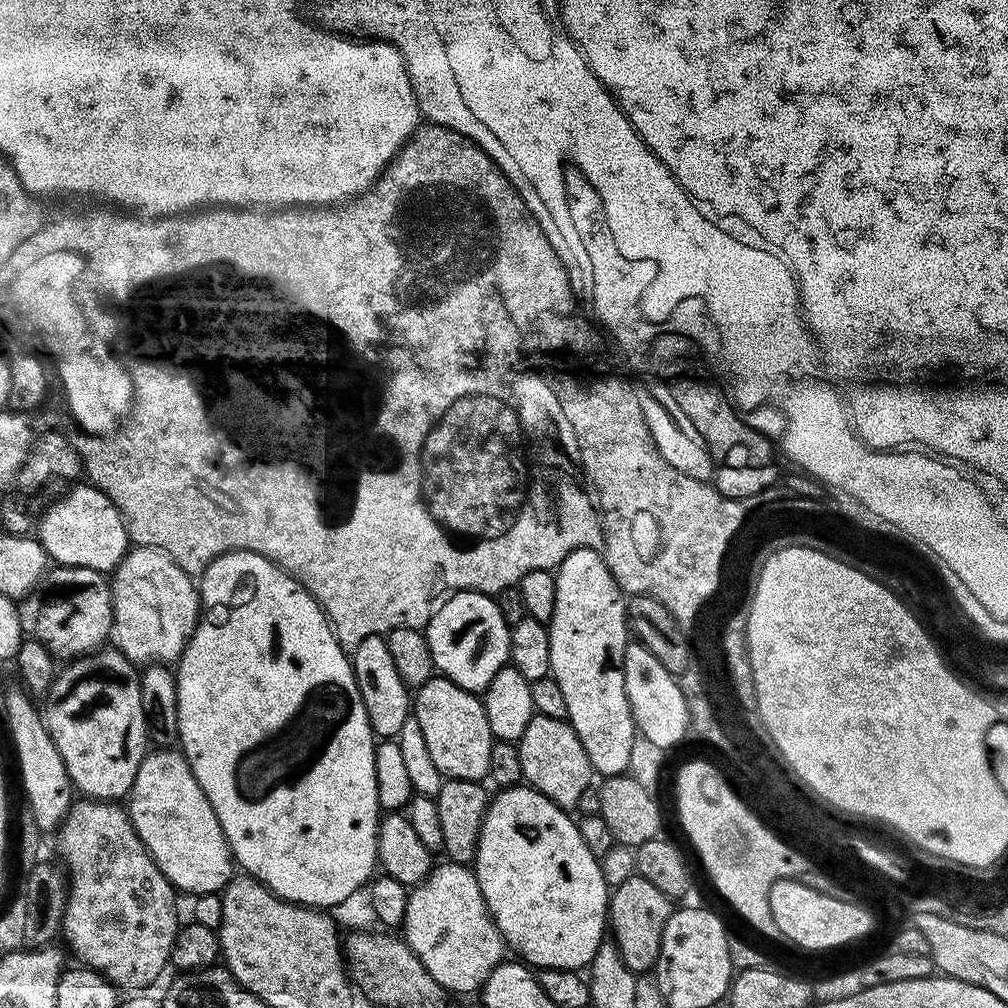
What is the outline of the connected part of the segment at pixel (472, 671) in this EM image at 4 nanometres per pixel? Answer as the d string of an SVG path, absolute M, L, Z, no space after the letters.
M482 592L449 595L436 609L426 629L435 671L467 692L483 693L490 686L494 674L509 663L509 631L510 626L502 618L491 595Z

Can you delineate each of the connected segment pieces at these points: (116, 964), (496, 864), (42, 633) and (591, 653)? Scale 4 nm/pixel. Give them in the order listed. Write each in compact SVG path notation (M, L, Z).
M87 798L77 799L68 808L68 813L64 823L60 825L55 833L56 852L60 855L62 863L68 867L68 876L66 875L66 902L65 914L62 925L62 939L68 943L67 951L77 956L79 963L83 967L91 968L93 972L98 972L106 977L111 984L115 984L117 989L132 988L128 990L144 990L147 984L152 984L164 972L164 967L169 967L172 958L172 944L176 940L176 933L182 927L182 919L176 913L177 889L173 888L169 880L164 877L162 870L154 862L152 855L148 853L148 847L142 842L142 838L136 832L136 827L132 824L132 817L119 803L105 802L102 800L90 800Z
M527 786L505 788L497 791L491 797L488 809L484 815L484 821L480 827L480 837L476 843L476 858L474 871L476 881L482 890L482 898L486 902L488 912L496 923L496 929L503 936L505 945L517 952L523 963L536 970L546 968L571 968L573 970L584 970L589 967L598 950L598 946L606 936L606 921L608 920L608 901L610 899L610 884L604 881L604 872L600 869L601 861L590 850L586 850L586 842L582 842L582 834L578 834L576 820L573 819L565 809L559 808L554 802L550 802L541 792Z
M56 566L47 573L47 584L44 600L32 594L23 601L20 608L23 635L45 644L51 656L60 662L71 662L78 656L97 651L112 630L112 592L105 573Z
M575 548L555 569L554 575L556 601L554 614L548 624L552 667L550 676L553 681L556 679L556 688L564 699L563 715L572 725L574 734L578 734L578 742L582 742L582 750L586 750L586 758L590 758L593 773L600 775L601 772L604 778L619 776L628 772L630 750L634 750L634 742L638 739L632 707L624 689L624 651L630 643L626 596L616 585L616 579L610 574L604 559L589 548Z

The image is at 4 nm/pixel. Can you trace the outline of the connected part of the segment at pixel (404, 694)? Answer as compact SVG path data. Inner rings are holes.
M371 636L362 641L351 653L352 673L358 686L358 694L366 706L368 721L373 733L380 738L399 737L406 718L410 715L410 689L398 678L394 658L390 658L390 646L384 636Z

